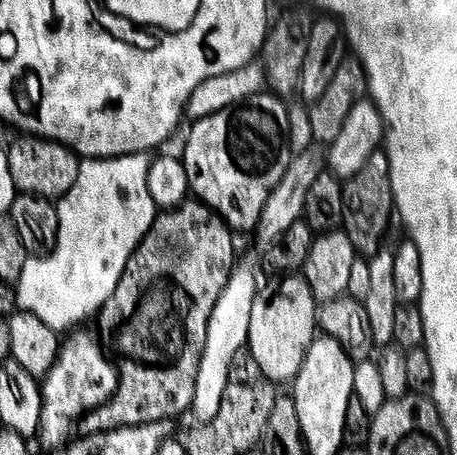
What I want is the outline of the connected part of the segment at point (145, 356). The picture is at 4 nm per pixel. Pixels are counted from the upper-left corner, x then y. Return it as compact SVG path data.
M201 201L181 203L178 208L167 210L165 213L159 214L158 218L155 219L152 229L144 237L142 244L132 253L132 257L120 277L120 285L116 285L116 293L112 293L112 297L108 297L108 301L103 304L96 316L96 324L98 323L99 331L97 331L97 334L100 336L100 342L103 348L108 349L109 354L116 360L118 388L114 396L103 407L98 407L94 411L88 412L80 421L80 431L83 436L102 435L105 431L119 431L125 427L142 427L145 423L174 421L177 420L177 415L182 415L185 411L187 414L193 408L194 394L196 393L196 377L198 376L200 361L204 353L204 345L208 337L208 321L216 309L216 301L220 301L220 297L228 285L230 276L236 270L236 264L234 264L234 239L236 239L235 232L226 226L226 222L215 211L211 211Z

